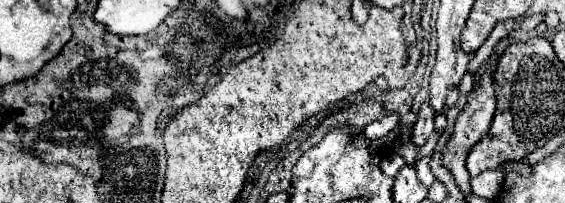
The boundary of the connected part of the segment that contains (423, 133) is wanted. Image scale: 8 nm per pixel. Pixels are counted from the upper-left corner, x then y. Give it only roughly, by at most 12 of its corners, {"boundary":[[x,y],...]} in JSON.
{"boundary":[[420,109],[412,141],[420,147],[434,131],[434,109]]}

